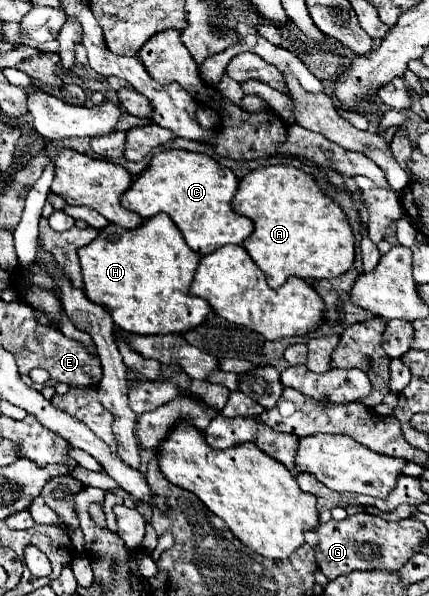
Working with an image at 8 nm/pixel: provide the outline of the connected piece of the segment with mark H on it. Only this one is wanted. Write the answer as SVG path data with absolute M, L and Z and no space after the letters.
M158 213L156 217L150 217L136 229L124 229L120 225L108 223L102 227L96 235L96 239L82 249L78 249L80 267L82 267L82 279L84 279L84 293L86 297L108 309L112 315L112 321L118 329L138 335L164 335L164 333L186 333L194 327L198 327L206 315L212 311L210 305L200 299L188 295L188 285L192 283L194 269L198 267L200 255L194 253L178 233L178 227L172 223L172 219L166 213Z

